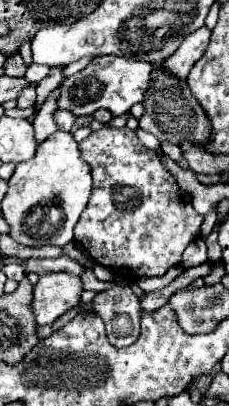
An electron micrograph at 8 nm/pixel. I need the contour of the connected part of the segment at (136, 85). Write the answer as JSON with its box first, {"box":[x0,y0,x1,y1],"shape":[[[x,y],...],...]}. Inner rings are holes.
{"box":[58,56,154,118],"shape":[[[98,56],[84,70],[68,76],[58,86],[58,110],[70,110],[76,118],[92,116],[96,110],[110,110],[114,116],[126,114],[132,104],[142,102],[150,84],[150,70],[154,66],[142,60],[130,60],[122,56]]]}

